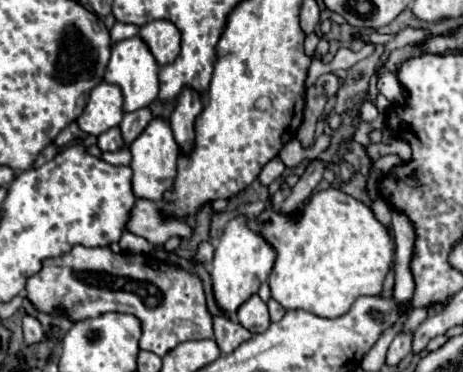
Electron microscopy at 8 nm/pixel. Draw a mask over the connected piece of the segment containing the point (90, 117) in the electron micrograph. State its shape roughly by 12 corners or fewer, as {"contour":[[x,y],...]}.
{"contour":[[99,83],[77,123],[101,135],[123,119],[119,85]]}

